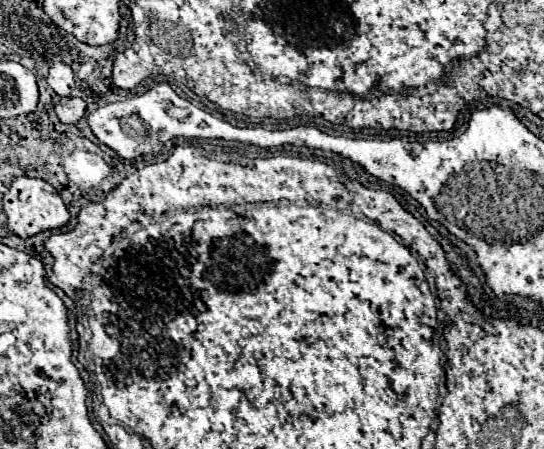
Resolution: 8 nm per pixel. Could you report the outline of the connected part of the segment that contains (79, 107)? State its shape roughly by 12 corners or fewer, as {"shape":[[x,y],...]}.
{"shape":[[61,98],[55,112],[63,124],[85,114],[81,98]]}

